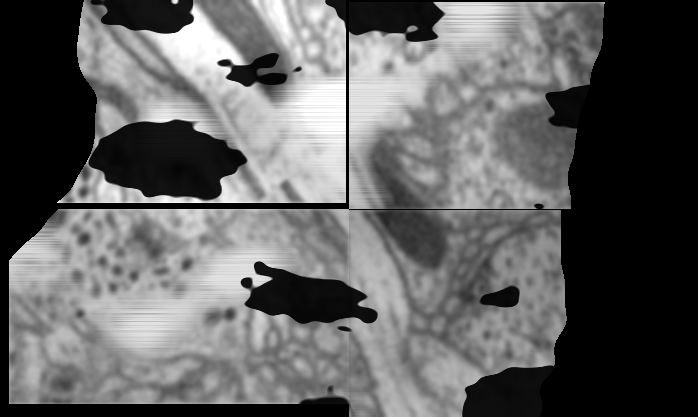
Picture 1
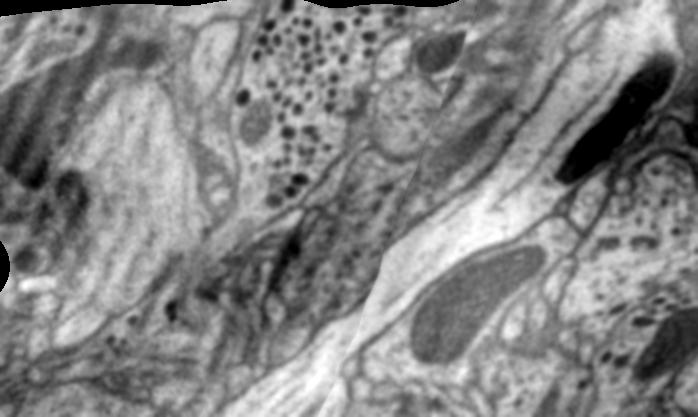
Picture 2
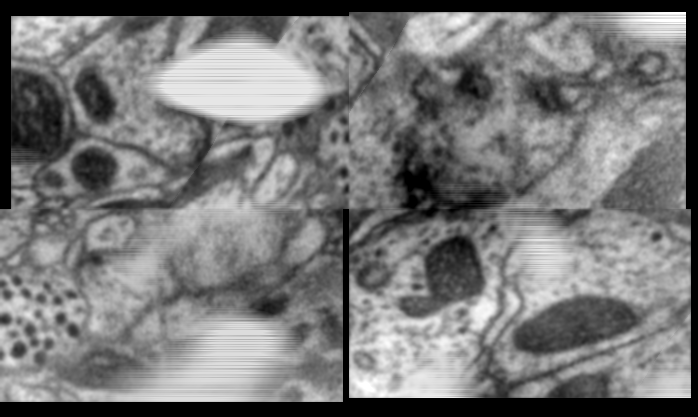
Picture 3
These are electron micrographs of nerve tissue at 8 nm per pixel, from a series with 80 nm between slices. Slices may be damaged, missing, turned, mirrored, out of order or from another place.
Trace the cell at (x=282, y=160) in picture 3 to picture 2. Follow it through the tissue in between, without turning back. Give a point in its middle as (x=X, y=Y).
(x=392, y=61)

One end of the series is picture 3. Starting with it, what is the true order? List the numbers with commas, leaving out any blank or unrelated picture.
3, 2, 1

